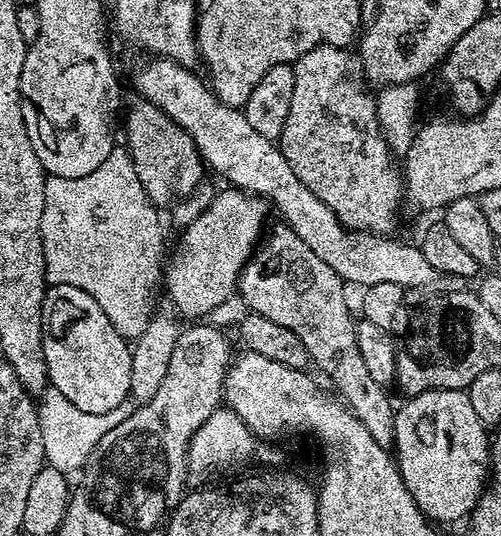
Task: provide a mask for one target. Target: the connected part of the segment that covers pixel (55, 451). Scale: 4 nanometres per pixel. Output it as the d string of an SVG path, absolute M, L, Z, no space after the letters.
M52 386L46 388L38 403L38 418L40 433L43 434L46 463L66 474L80 471L102 436L107 434L108 430L113 430L115 426L125 422L134 413L135 408L134 401L127 399L105 414L87 414L68 402L57 388Z

